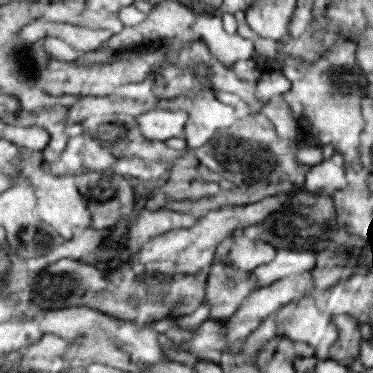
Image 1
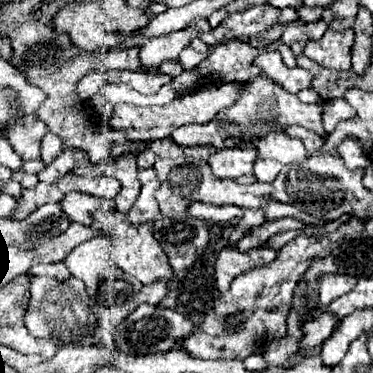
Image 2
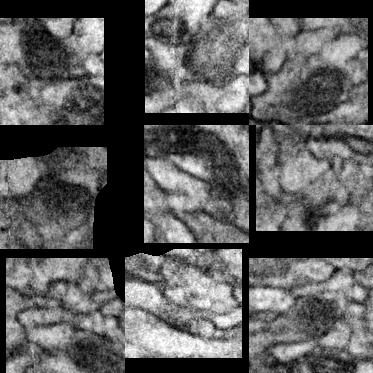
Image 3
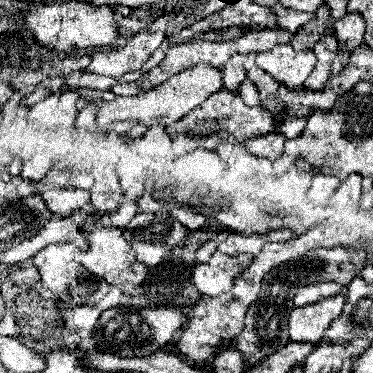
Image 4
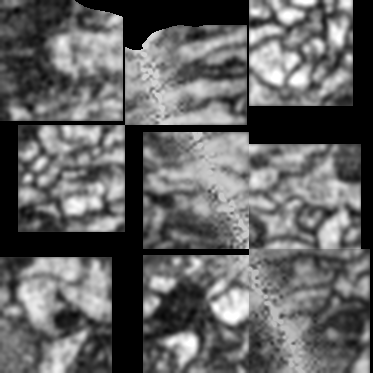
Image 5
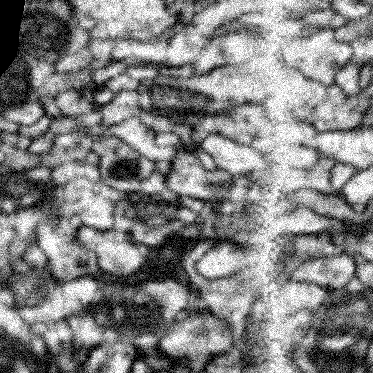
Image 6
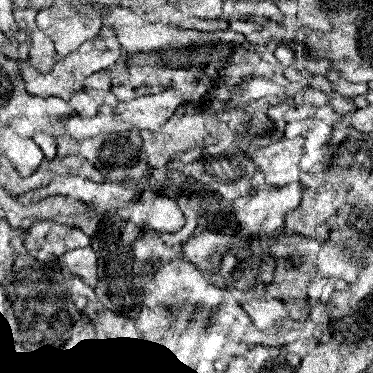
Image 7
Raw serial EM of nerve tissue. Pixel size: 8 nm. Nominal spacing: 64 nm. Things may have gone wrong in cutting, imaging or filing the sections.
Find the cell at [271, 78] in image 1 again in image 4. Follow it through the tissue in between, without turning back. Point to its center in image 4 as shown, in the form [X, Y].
[292, 129]

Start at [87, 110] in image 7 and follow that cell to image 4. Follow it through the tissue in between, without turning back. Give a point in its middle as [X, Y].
[271, 147]

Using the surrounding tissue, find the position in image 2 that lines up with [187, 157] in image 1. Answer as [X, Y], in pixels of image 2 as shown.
[258, 192]

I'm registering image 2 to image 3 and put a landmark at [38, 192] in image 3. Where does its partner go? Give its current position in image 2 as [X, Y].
[73, 48]

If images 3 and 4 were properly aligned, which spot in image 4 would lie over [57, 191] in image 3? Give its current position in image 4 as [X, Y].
[10, 41]

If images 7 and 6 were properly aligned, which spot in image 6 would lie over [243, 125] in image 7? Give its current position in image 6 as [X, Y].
[142, 170]

